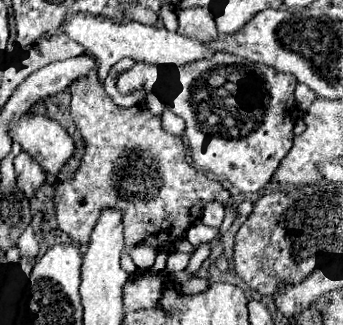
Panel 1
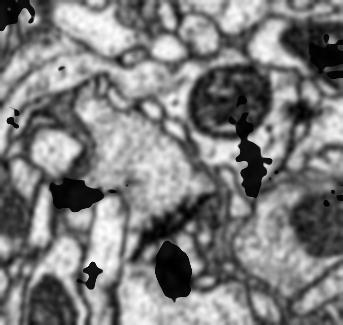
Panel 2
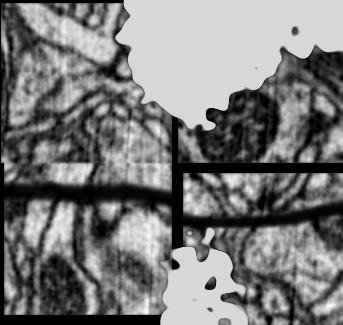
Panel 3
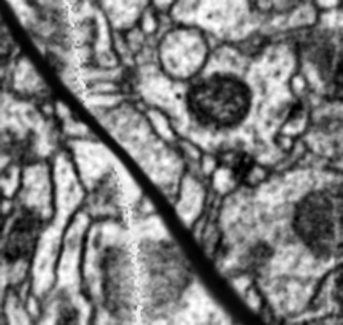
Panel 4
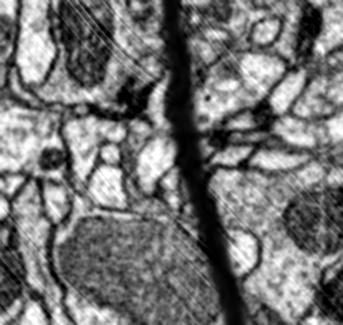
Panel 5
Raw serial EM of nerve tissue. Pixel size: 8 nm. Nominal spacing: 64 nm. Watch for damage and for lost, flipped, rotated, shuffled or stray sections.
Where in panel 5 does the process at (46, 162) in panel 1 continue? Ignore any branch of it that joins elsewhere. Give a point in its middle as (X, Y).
(106, 189)

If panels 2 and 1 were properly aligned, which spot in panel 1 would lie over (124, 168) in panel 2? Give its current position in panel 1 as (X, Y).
(124, 170)

